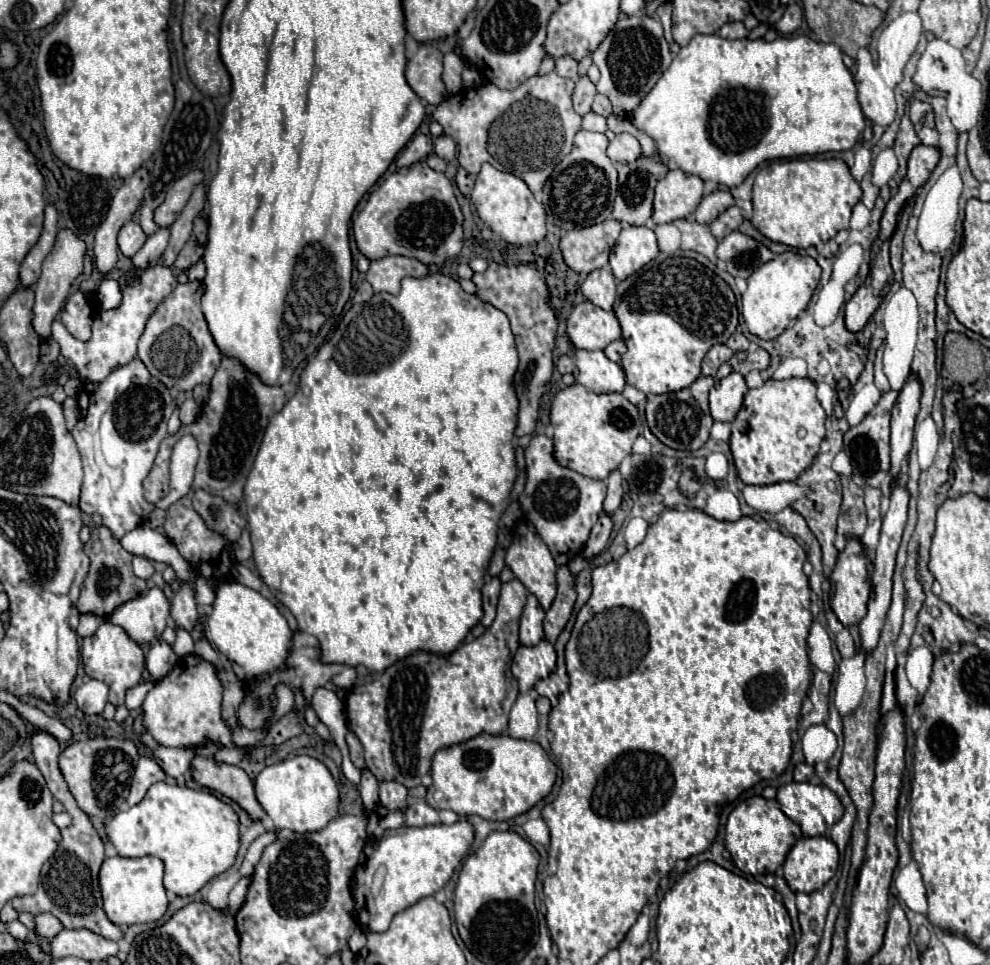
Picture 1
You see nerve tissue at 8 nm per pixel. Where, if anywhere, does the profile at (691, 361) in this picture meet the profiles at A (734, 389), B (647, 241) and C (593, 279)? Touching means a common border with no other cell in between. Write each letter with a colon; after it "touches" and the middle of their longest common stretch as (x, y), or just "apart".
A: apart
B: touches (643, 268)
C: touches (615, 302)

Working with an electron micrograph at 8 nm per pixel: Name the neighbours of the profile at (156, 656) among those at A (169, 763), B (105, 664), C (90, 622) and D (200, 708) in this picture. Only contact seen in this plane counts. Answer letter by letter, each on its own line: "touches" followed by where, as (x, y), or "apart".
A: apart
B: touches (145, 664)
C: apart
D: touches (169, 671)

